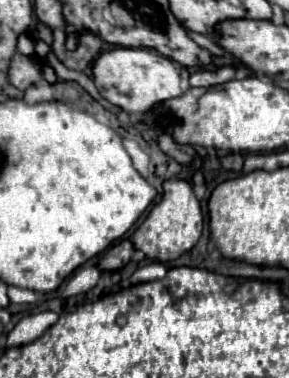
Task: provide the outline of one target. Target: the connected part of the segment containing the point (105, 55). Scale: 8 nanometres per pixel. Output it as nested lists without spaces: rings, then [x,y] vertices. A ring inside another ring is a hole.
[[[114,47],[102,51],[92,65],[92,79],[100,95],[126,113],[146,113],[146,109],[152,109],[158,101],[182,95],[180,75],[174,61],[162,57],[160,53],[154,53],[152,49]]]

